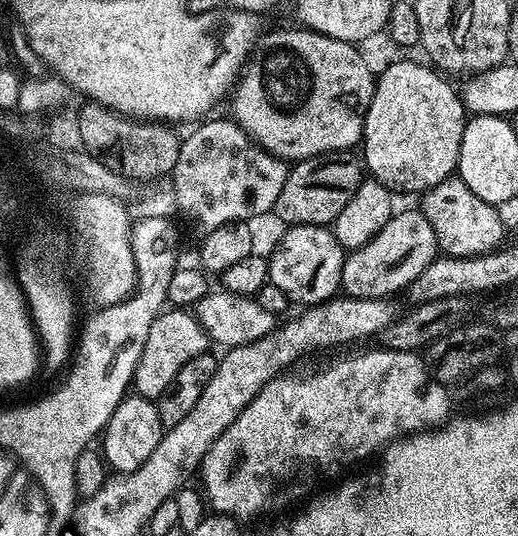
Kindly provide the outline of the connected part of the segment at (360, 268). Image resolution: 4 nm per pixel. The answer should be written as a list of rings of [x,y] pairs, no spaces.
[[[414,208],[406,209],[403,213],[402,210],[395,212],[394,216],[388,219],[388,223],[384,223],[384,227],[380,227],[378,234],[368,243],[364,243],[364,247],[349,250],[345,254],[346,262],[342,268],[342,289],[352,297],[393,298],[394,293],[400,292],[401,289],[409,290],[420,273],[434,262],[439,253],[436,231],[432,229],[432,223],[428,223],[428,219],[421,211]]]

